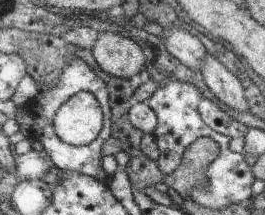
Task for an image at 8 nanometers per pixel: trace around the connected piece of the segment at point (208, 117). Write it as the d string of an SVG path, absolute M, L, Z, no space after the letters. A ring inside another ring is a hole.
M203 98L197 111L201 116L202 122L206 123L207 127L225 137L232 138L238 135L238 137L245 138L249 131L246 125L238 123L226 111L222 111L216 103L212 103L210 99Z

